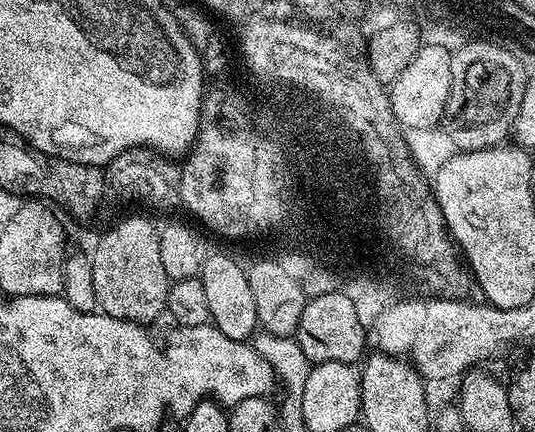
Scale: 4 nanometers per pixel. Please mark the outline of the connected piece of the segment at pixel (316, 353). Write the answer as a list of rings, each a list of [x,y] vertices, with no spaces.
[[[342,290],[313,295],[306,301],[308,303],[299,315],[297,340],[308,361],[312,365],[327,361],[358,364],[369,346],[352,301],[343,295]]]

